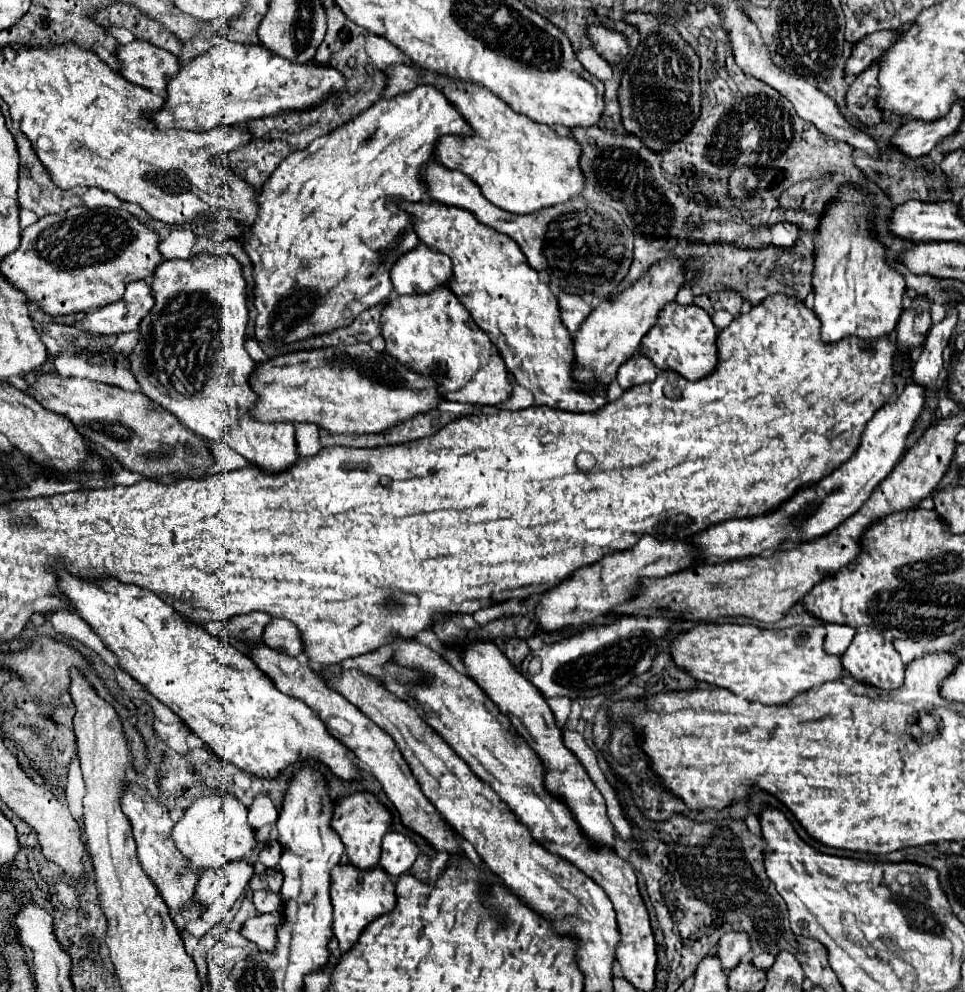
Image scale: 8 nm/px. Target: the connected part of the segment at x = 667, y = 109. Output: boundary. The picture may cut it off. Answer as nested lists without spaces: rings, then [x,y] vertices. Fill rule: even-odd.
[[[627,13],[625,23],[639,31],[639,47],[623,71],[619,87],[621,121],[627,133],[643,141],[647,149],[665,151],[669,143],[681,141],[701,113],[699,57],[683,41],[677,29],[655,15]]]

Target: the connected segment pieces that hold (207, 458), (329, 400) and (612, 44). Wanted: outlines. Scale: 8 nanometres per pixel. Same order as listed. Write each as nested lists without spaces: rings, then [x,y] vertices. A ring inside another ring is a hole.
[[[41,371],[35,373],[35,381],[27,391],[47,411],[67,417],[83,439],[107,449],[129,471],[151,477],[163,477],[167,473],[179,473],[179,477],[203,477],[207,467],[215,463],[215,457],[201,437],[185,429],[177,417],[139,391],[123,391],[97,381]]]
[[[367,343],[355,345],[337,345],[327,349],[313,349],[313,351],[297,351],[287,353],[275,359],[269,359],[257,365],[251,387],[259,395],[257,405],[253,407],[253,417],[259,421],[299,421],[299,423],[315,423],[321,429],[337,435],[337,433],[383,433],[393,425],[413,419],[417,413],[429,413],[437,409],[439,401],[443,399],[437,391],[437,377],[425,377],[413,373],[409,367],[403,367],[399,361],[391,359],[387,353],[373,351]]]
[[[589,27],[589,39],[593,41],[595,51],[607,61],[617,63],[627,55],[627,39],[607,27]]]

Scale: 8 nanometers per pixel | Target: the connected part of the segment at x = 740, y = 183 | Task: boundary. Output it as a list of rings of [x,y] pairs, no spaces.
[[[747,167],[733,171],[733,175],[729,177],[729,193],[737,201],[745,201],[749,193],[755,191],[755,187],[757,187],[757,177]]]

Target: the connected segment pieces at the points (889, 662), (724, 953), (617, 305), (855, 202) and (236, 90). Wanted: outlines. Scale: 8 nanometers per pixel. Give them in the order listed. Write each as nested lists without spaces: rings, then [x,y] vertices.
[[[857,629],[849,649],[845,651],[845,655],[841,657],[841,663],[843,663],[843,669],[857,681],[861,681],[863,685],[869,685],[869,687],[879,687],[879,689],[897,689],[903,685],[903,671],[905,671],[905,665],[901,663],[901,657],[899,653],[895,651],[893,643],[887,641],[881,633],[875,633],[875,631],[869,631],[869,629]]]
[[[729,931],[719,939],[717,945],[717,957],[721,961],[721,967],[725,971],[731,971],[733,967],[737,967],[741,963],[741,959],[747,957],[747,953],[751,951],[749,945],[749,937],[745,933],[737,933],[737,931]]]
[[[667,259],[653,265],[643,279],[633,283],[627,291],[621,291],[617,297],[601,301],[597,309],[589,313],[589,317],[581,323],[581,327],[573,335],[575,349],[573,375],[577,377],[577,381],[581,381],[583,385],[607,387],[617,375],[621,389],[631,389],[641,383],[651,383],[657,377],[653,361],[635,351],[639,349],[643,335],[657,323],[657,313],[663,309],[663,305],[675,301],[677,291],[685,285],[687,279],[681,265],[683,261],[679,259]]]
[[[843,185],[839,201],[829,205],[815,237],[815,315],[821,321],[821,341],[835,343],[849,335],[877,341],[895,331],[905,309],[905,279],[885,263],[885,247],[867,227],[871,195],[855,185]]]
[[[223,39],[221,45],[193,57],[169,79],[167,97],[159,111],[145,113],[159,129],[207,131],[213,127],[241,127],[253,119],[283,111],[315,107],[327,95],[343,89],[345,77],[331,67],[293,63],[273,55],[263,45],[243,45]]]

